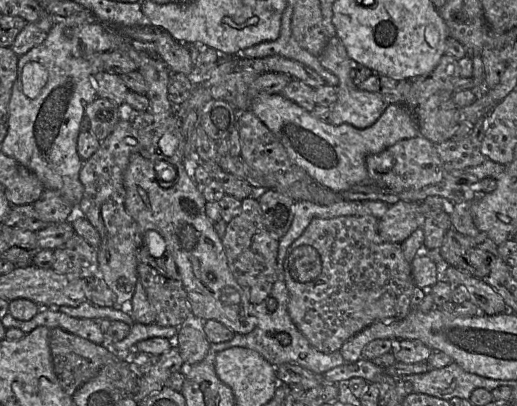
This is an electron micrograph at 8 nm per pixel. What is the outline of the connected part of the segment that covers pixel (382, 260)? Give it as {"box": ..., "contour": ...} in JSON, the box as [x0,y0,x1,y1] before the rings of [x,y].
{"box":[284,215,415,352],"contour":[[[370,215],[314,219],[287,251],[284,276],[289,292],[290,318],[321,352],[340,351],[347,340],[370,324],[404,318],[414,309],[411,295],[415,284],[410,263],[405,259],[400,243],[392,243],[381,237],[379,221]]]}

